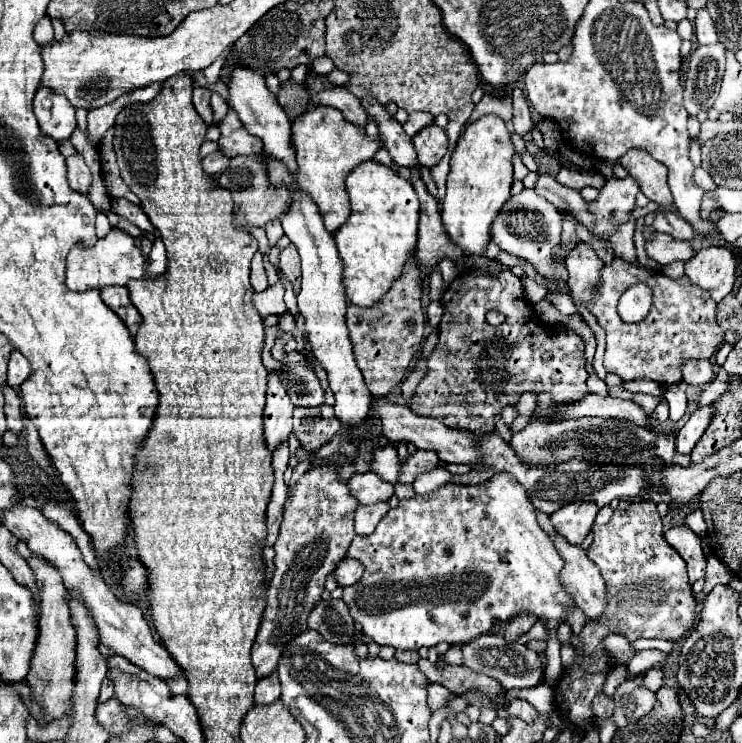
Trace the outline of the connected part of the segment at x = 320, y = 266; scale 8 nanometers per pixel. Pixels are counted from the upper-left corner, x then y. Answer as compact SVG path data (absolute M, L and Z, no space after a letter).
M297 192L293 194L291 208L287 216L283 216L281 224L283 224L285 236L297 246L301 256L303 280L301 280L301 292L297 296L297 302L299 302L299 312L305 318L307 342L317 362L327 370L329 384L335 394L335 416L339 416L343 424L357 426L367 416L373 416L373 412L369 406L371 394L363 384L363 376L353 356L353 344L345 322L347 292L343 284L343 260L337 252L333 234L323 228L321 214L315 208L313 200L307 200L307 196L299 196Z

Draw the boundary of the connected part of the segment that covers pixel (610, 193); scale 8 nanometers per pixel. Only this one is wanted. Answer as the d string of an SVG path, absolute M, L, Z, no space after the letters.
M629 176L623 180L607 180L603 188L599 188L599 196L587 204L587 210L595 216L595 224L589 228L589 234L599 240L609 240L621 224L631 220L631 212L637 206L637 192L639 186Z

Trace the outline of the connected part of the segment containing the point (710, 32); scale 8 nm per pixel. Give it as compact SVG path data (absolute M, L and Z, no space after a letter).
M703 8L697 12L697 18L695 18L695 38L697 38L697 44L715 44L717 42L713 20L707 14L707 10L703 10Z

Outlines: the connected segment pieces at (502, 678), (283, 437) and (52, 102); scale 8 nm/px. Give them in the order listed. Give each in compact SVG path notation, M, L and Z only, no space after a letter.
M483 634L479 640L473 640L471 644L463 644L463 666L471 668L477 674L485 674L501 682L503 688L531 688L541 684L541 664L537 658L537 652L525 648L519 642L507 642L503 636L497 634Z
M269 376L267 404L263 412L263 436L269 454L275 454L275 450L289 440L293 432L293 410L295 406L287 392L279 386L279 380L275 382L275 378Z
M39 86L33 100L33 112L37 116L43 134L51 136L57 142L67 140L73 128L77 126L75 108L63 94L57 94L47 86Z

